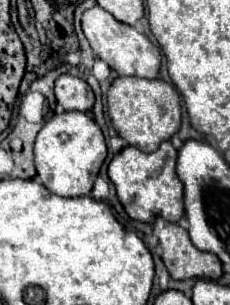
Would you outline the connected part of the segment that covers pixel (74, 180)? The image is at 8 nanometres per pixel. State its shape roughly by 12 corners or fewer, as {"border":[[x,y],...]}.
{"border":[[55,114],[34,143],[41,184],[87,196],[105,162],[101,128]]}

